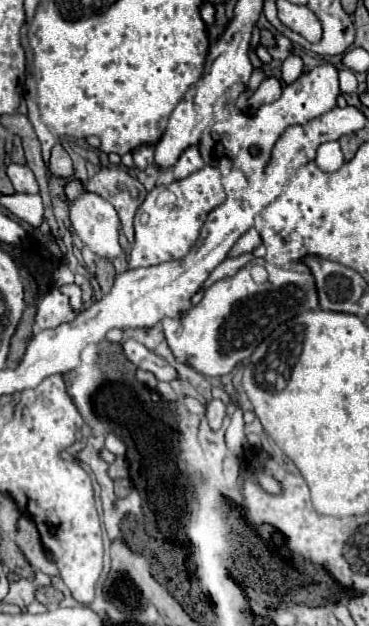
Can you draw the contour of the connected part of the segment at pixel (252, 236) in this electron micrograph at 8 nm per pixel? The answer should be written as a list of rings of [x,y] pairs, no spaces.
[[[250,228],[246,234],[242,234],[242,238],[238,238],[238,242],[232,246],[230,250],[230,256],[238,256],[238,254],[244,254],[244,252],[252,252],[254,248],[258,248],[262,244],[260,240],[260,234],[256,228]]]

